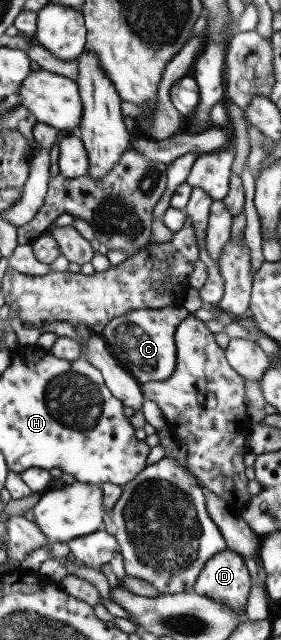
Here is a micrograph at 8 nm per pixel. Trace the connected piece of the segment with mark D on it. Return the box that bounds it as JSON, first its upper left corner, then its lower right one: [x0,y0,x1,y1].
[193,549,250,619]

